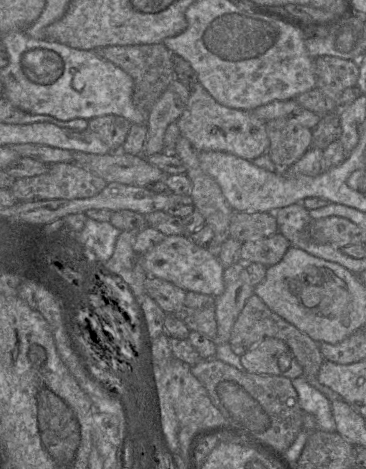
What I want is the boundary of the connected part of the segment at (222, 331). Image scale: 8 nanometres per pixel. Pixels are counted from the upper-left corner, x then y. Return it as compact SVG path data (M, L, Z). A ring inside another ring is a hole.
M239 262L224 270L224 291L215 297L217 343L229 343L231 331L247 300L254 294L246 264Z

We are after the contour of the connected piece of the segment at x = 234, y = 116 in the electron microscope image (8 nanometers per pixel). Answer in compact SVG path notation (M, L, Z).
M199 82L191 89L188 103L177 120L181 136L198 152L226 152L249 161L269 149L265 123L251 111L231 109L217 103Z

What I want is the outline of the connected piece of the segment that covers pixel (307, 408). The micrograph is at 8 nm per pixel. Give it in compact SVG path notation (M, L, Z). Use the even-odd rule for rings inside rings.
M300 376L291 379L292 385L298 394L301 409L306 414L311 414L317 422L317 429L327 432L336 431L335 421L331 410L331 401L306 379Z

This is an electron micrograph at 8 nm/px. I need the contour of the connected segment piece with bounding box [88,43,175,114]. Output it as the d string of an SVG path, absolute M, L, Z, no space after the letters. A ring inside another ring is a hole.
M162 43L145 45L108 46L88 51L93 51L100 58L110 61L111 63L118 66L131 76L134 82L132 100L135 107L142 113L147 114L151 110L155 102L164 93L169 84L175 79L175 72L171 59L172 54L174 53L169 51Z

